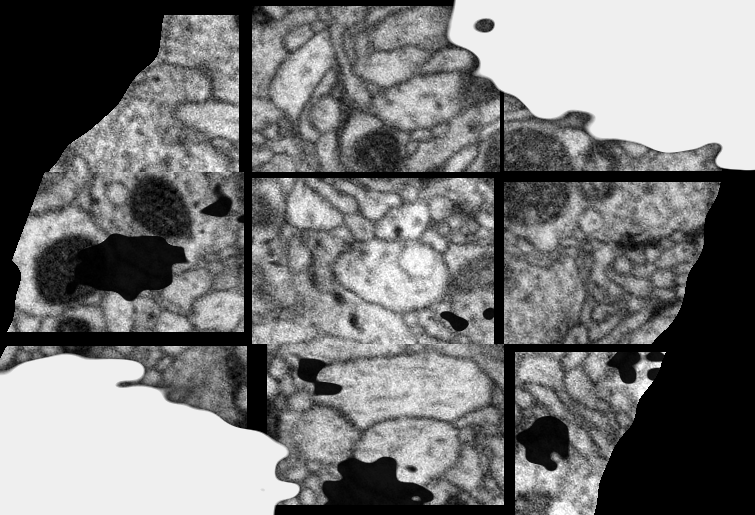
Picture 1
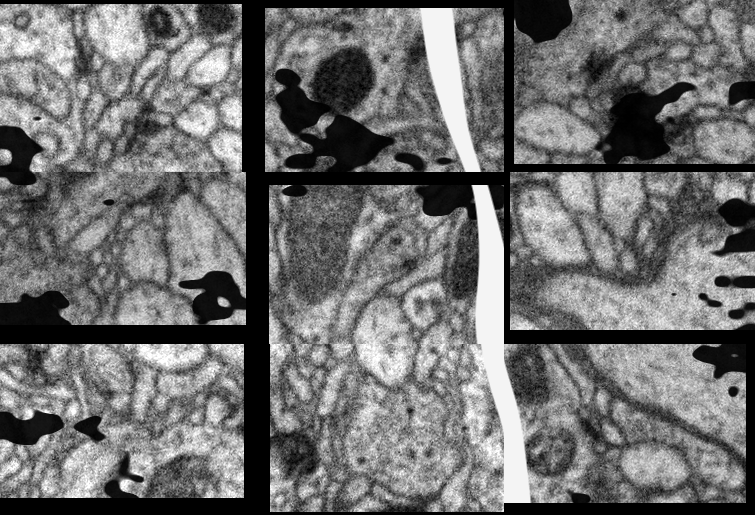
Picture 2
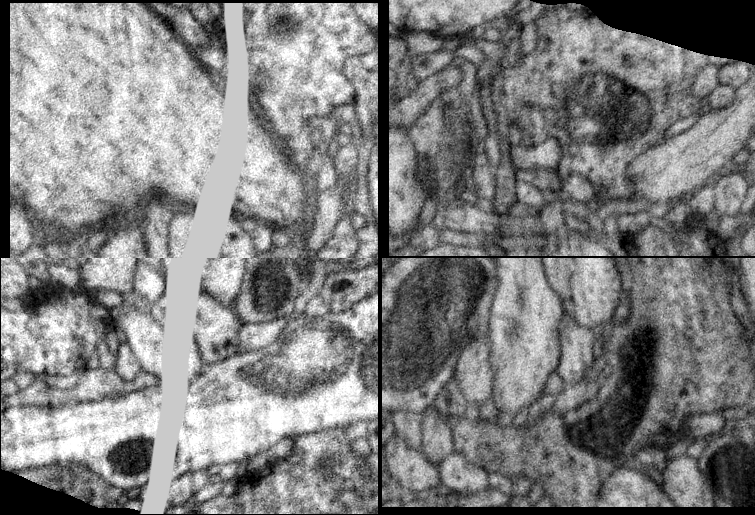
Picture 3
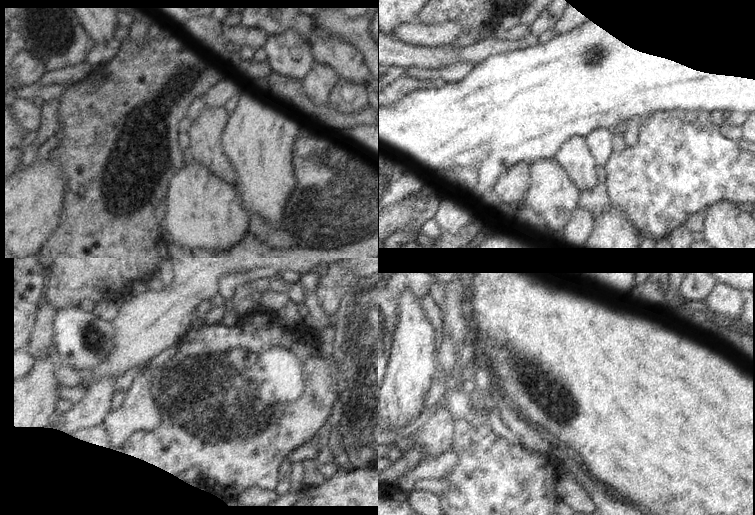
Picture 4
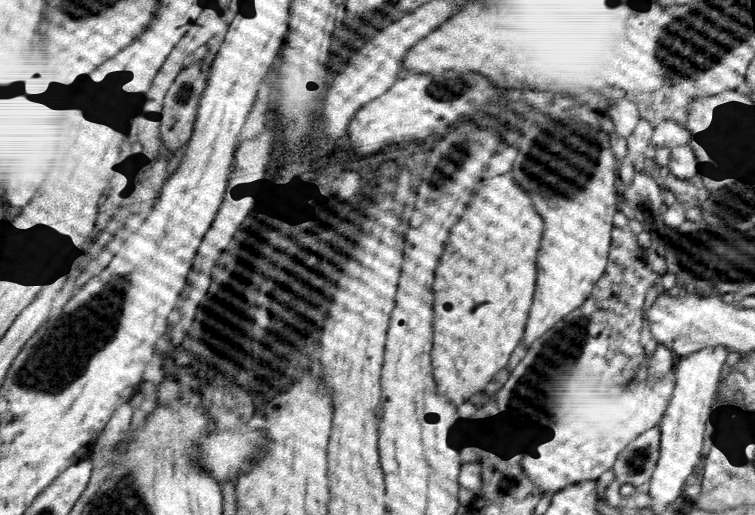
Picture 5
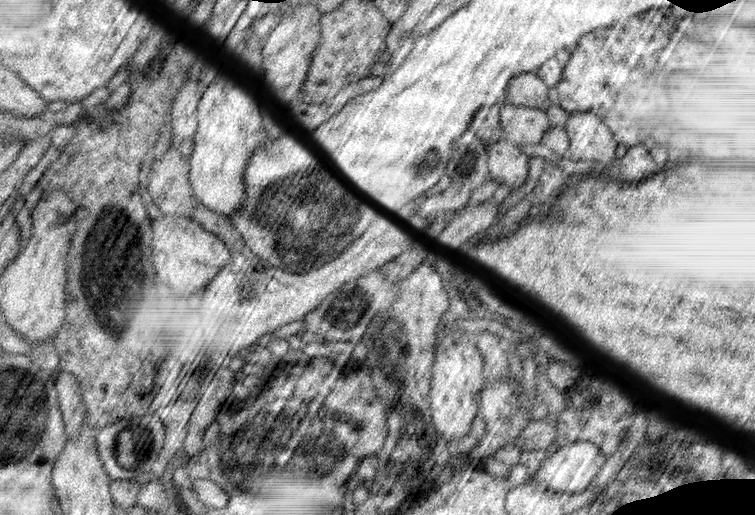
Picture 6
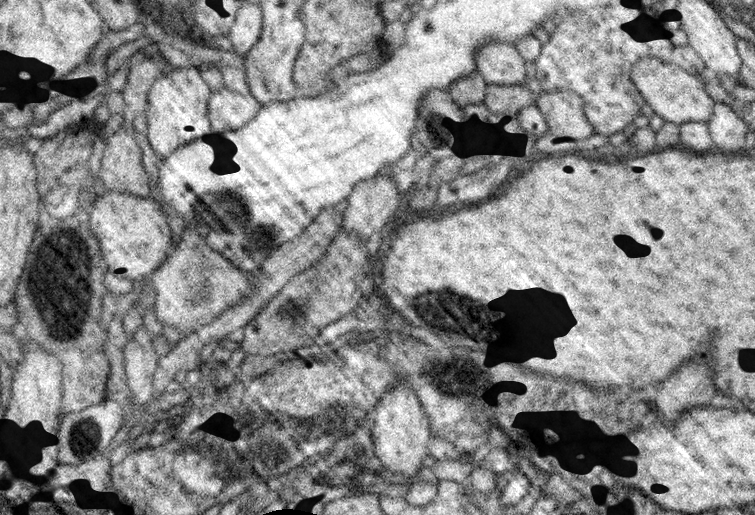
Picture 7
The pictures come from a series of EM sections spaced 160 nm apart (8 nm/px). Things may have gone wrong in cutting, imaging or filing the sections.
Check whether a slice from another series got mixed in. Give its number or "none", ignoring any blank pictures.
5

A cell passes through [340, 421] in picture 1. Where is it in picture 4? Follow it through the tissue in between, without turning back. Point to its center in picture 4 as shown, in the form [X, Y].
[206, 134]

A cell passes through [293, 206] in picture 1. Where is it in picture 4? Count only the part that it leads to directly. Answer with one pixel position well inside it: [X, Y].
[513, 185]

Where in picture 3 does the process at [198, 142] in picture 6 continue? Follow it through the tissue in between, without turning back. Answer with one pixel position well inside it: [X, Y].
[524, 317]

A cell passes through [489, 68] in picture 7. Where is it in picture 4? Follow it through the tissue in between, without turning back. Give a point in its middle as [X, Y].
[573, 155]

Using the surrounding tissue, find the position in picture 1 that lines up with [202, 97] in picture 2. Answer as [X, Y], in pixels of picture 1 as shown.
[139, 318]

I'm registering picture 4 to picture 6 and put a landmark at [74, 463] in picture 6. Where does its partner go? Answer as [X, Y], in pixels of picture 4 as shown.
[39, 344]

